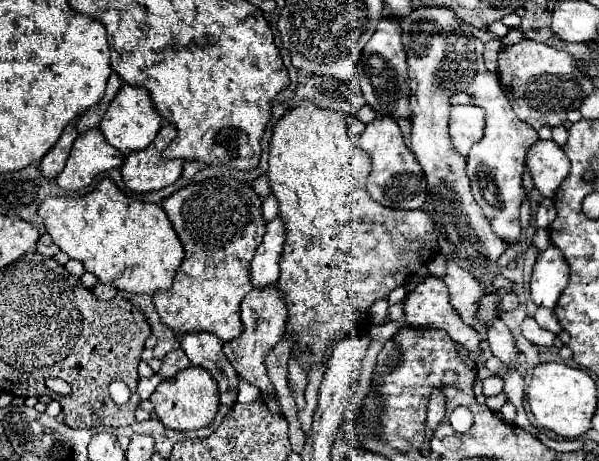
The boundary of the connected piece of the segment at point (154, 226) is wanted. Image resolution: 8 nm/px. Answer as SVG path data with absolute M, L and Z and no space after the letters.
M103 179L91 193L79 197L49 197L47 201L43 201L37 213L43 219L47 233L53 237L61 251L65 251L71 259L81 261L85 265L85 271L93 273L99 283L111 285L117 291L129 291L137 295L155 295L157 291L169 291L177 267L185 257L183 245L165 211L155 203L143 203L123 195L111 179Z

